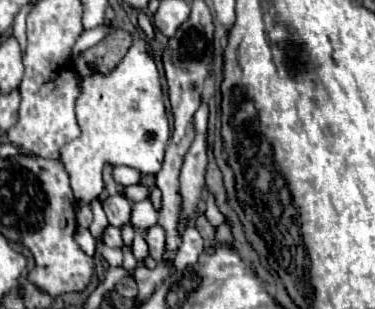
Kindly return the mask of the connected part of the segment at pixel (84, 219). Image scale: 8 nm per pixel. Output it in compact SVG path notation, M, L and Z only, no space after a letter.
M88 204L78 206L78 208L76 208L76 218L78 218L78 224L80 224L80 226L88 228L88 226L92 224L92 210L90 210L90 206L88 206Z

